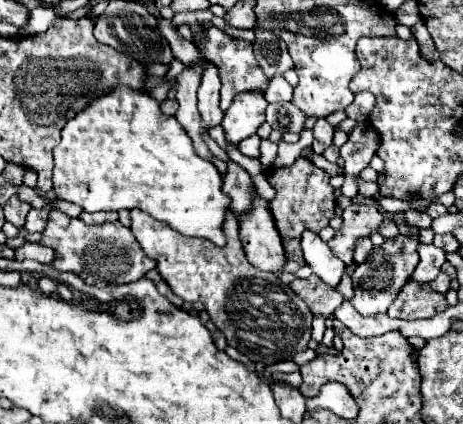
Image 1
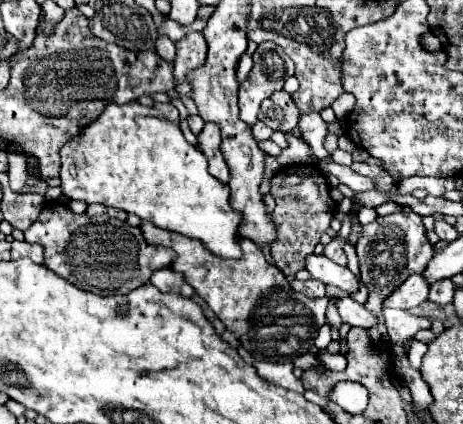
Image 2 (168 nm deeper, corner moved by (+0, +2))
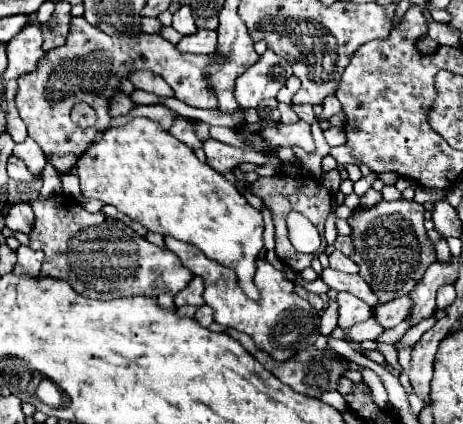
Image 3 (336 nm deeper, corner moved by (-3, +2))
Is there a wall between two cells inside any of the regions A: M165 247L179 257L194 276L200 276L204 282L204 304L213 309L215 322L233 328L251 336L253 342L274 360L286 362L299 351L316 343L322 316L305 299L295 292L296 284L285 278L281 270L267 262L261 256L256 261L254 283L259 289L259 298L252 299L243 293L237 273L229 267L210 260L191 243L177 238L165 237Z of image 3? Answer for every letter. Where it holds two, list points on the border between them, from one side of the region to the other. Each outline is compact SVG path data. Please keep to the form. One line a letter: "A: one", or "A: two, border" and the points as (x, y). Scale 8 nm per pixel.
A: one

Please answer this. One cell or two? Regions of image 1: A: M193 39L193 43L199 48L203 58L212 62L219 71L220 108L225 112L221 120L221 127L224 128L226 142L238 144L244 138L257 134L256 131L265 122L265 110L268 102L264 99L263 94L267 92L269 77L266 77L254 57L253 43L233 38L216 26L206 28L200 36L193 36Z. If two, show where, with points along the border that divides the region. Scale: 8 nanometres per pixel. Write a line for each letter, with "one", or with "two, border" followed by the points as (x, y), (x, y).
A: two, border (262, 95), (256, 91), (241, 92), (231, 101), (225, 113)

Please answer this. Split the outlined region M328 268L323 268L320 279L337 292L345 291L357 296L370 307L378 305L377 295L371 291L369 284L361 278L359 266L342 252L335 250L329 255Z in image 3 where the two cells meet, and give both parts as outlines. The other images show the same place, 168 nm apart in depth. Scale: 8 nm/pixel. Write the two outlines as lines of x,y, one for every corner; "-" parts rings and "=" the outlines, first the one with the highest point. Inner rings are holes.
335,250
333,254
329,255
329,265
331,268
344,273
358,273
359,266
351,260
351,257
347,257
342,252
=
323,268
320,279
337,292
345,291
357,296
370,307
378,305
377,295
371,291
369,284
361,278
359,273
344,273
334,268

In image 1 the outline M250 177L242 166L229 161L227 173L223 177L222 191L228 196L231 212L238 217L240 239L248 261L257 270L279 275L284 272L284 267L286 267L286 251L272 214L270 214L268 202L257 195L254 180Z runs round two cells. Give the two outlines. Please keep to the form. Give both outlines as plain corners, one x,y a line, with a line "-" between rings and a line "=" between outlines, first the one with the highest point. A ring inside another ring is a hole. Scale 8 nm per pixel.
229,161
223,177
222,191
228,196
231,212
242,217
254,206
257,195
254,180
239,164
=
256,195
249,213
238,217
244,253
257,270
279,275
286,267
286,251
270,214
268,202

